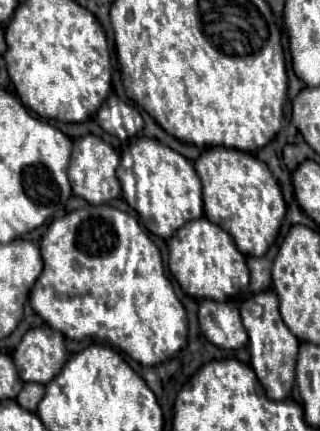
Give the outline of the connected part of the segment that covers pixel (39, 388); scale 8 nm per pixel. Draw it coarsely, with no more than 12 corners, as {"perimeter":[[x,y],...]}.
{"perimeter":[[25,383],[17,403],[27,411],[35,411],[45,393],[39,383]]}

